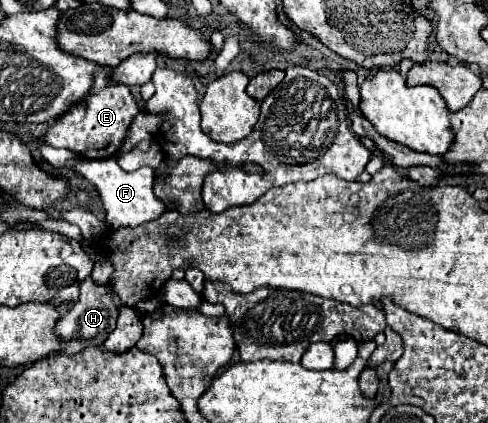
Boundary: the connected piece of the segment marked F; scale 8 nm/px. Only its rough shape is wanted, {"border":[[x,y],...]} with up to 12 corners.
{"border":[[42,146],[54,166],[72,166],[98,188],[106,226],[140,226],[166,210],[150,166],[126,172],[114,156],[76,160]]}

